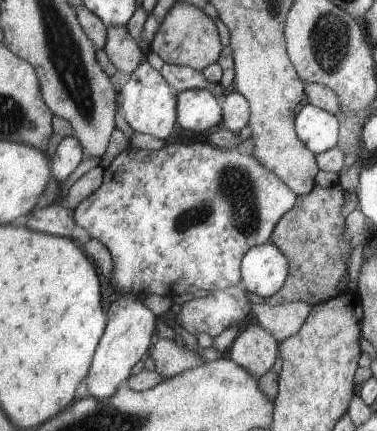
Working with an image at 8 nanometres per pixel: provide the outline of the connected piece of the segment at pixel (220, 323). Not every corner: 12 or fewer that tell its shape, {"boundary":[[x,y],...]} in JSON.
{"boundary":[[215,289],[186,301],[176,326],[215,337],[241,325],[246,290]]}

